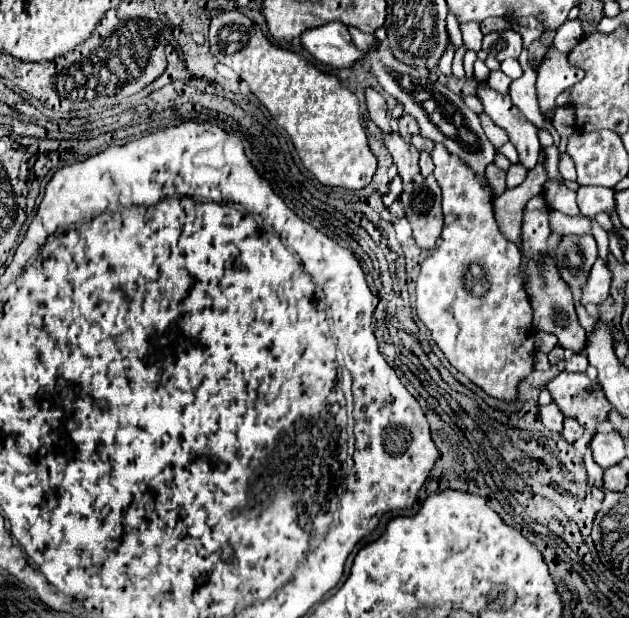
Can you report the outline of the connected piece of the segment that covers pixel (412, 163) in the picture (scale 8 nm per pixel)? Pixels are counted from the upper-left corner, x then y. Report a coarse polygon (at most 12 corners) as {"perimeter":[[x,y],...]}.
{"perimeter":[[397,132],[385,146],[399,168],[403,184],[419,174],[419,152]]}

